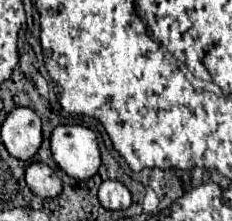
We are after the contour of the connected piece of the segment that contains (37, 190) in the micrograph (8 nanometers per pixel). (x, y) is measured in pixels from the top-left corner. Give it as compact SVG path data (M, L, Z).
M30 164L26 168L26 184L40 198L56 198L62 194L62 180L46 164Z

